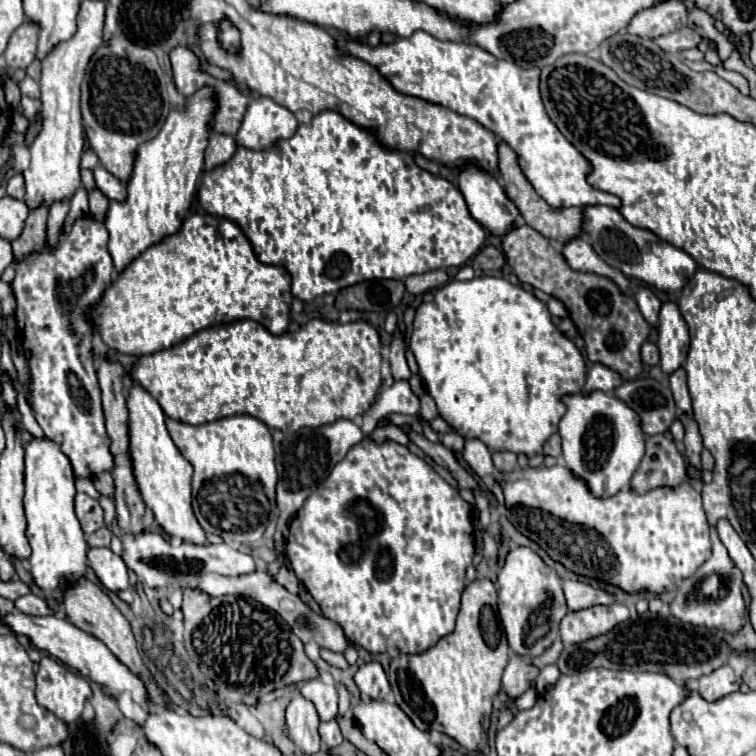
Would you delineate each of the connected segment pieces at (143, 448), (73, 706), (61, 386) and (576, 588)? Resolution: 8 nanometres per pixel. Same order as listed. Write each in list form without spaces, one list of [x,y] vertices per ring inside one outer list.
[[[132,385],[128,391],[128,411],[130,411],[130,455],[134,463],[134,477],[144,489],[144,501],[152,509],[158,525],[174,539],[178,537],[184,543],[208,545],[206,533],[200,527],[192,511],[192,473],[194,469],[182,457],[170,433],[166,429],[166,417],[158,401],[138,385]]]
[[[42,657],[36,675],[36,701],[52,711],[64,723],[80,719],[84,701],[92,697],[92,689],[82,675],[72,673],[54,657]]]
[[[84,215],[78,217],[70,231],[60,231],[58,243],[54,247],[44,241],[42,251],[32,251],[14,263],[16,277],[12,281],[12,291],[16,297],[16,325],[18,341],[30,363],[32,375],[32,405],[36,411],[36,421],[44,429],[46,437],[60,445],[62,453],[70,459],[74,473],[80,477],[94,477],[102,471],[112,471],[110,439],[104,429],[104,413],[100,403],[100,387],[94,373],[92,359],[92,333],[94,329],[86,323],[86,307],[96,303],[112,281],[112,257],[108,253],[108,231],[102,221]]]
[[[564,581],[564,593],[566,593],[566,603],[570,611],[578,611],[582,607],[592,607],[594,603],[602,605],[612,605],[616,603],[616,597],[600,587],[592,587],[590,583],[584,581]]]

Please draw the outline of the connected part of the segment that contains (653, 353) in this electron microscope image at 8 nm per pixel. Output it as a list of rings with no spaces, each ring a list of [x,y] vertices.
[[[644,343],[642,345],[642,361],[646,365],[658,365],[660,357],[658,357],[658,347],[654,343]]]

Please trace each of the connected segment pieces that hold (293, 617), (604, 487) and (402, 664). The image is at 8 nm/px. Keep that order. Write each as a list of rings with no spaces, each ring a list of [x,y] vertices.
[[[254,571],[254,575],[240,575],[240,577],[224,577],[218,573],[206,573],[200,577],[200,581],[196,585],[192,585],[192,589],[198,589],[210,597],[220,597],[223,595],[234,595],[236,597],[249,598],[253,601],[262,603],[264,607],[276,611],[290,627],[292,631],[302,639],[302,641],[316,641],[320,647],[326,647],[330,651],[338,651],[342,653],[350,643],[346,641],[346,637],[342,635],[342,629],[336,623],[330,623],[330,619],[322,619],[320,615],[312,613],[298,595],[288,593],[282,585],[278,585],[274,581],[274,577],[266,571]]]
[[[594,391],[588,397],[580,393],[568,395],[564,403],[568,411],[560,419],[560,437],[566,467],[586,483],[594,497],[606,499],[616,495],[630,483],[644,455],[644,435],[638,427],[638,415],[626,403],[618,403],[618,399],[602,391]]]
[[[488,579],[468,583],[462,595],[462,609],[456,629],[436,647],[422,655],[400,655],[392,659],[388,679],[396,705],[422,731],[438,729],[456,739],[462,747],[476,751],[484,737],[484,723],[490,723],[492,701],[502,689],[502,673],[510,659],[510,645],[496,611],[496,587]]]

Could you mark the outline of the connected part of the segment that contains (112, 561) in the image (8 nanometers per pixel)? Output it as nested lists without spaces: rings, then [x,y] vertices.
[[[90,547],[88,563],[102,581],[102,585],[108,587],[110,591],[122,591],[128,587],[126,563],[122,561],[120,555],[112,553],[108,547]]]

